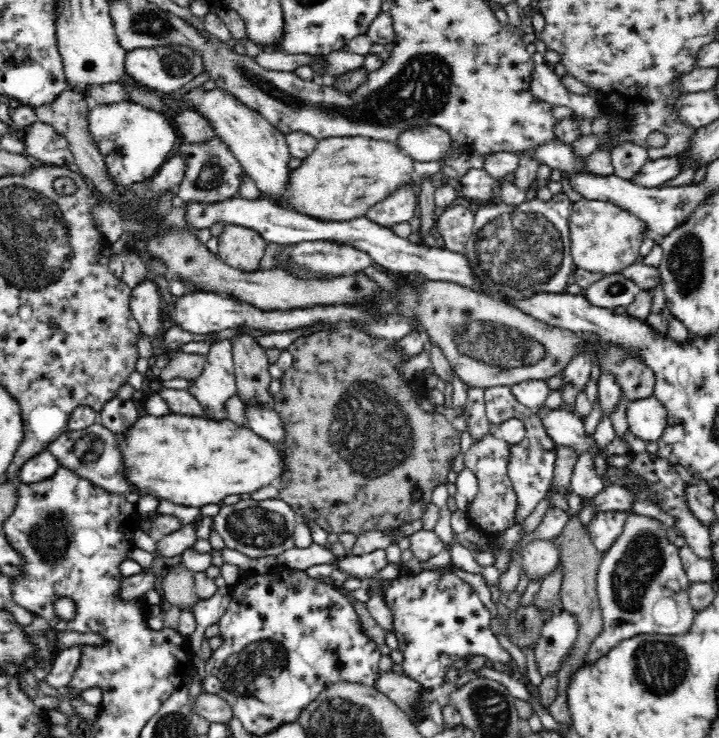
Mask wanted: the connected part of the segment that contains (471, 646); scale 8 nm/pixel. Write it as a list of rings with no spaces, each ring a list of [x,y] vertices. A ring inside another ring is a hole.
[[[442,567],[431,571],[422,571],[415,577],[410,577],[410,573],[406,578],[398,578],[398,580],[385,581],[384,589],[386,589],[386,604],[392,609],[394,617],[394,633],[399,642],[399,650],[404,656],[402,666],[405,674],[410,678],[416,679],[426,689],[436,689],[443,683],[443,676],[450,668],[454,661],[458,658],[472,654],[473,656],[484,656],[490,662],[502,664],[506,666],[506,674],[510,678],[516,678],[516,682],[520,682],[525,686],[526,690],[540,699],[539,686],[532,683],[530,679],[524,677],[524,673],[520,670],[520,666],[514,661],[514,658],[500,645],[498,637],[489,629],[490,609],[488,609],[478,597],[478,594],[462,581],[452,570]]]

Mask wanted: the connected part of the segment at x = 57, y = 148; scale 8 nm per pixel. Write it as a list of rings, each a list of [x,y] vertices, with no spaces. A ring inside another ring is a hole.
[[[37,120],[26,132],[26,154],[40,160],[44,165],[73,167],[73,154],[67,140],[54,128]]]

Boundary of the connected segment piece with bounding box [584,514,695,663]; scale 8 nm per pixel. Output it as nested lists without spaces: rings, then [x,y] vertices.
[[[629,514],[622,534],[601,556],[597,570],[597,597],[603,629],[589,646],[584,662],[596,660],[620,641],[637,634],[678,636],[690,630],[695,618],[687,593],[691,581],[678,556],[679,548],[668,542],[658,522]]]

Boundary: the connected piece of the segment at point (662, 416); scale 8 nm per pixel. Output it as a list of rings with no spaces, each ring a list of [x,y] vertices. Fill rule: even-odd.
[[[654,395],[629,401],[626,416],[630,432],[651,447],[666,428],[666,407]]]

